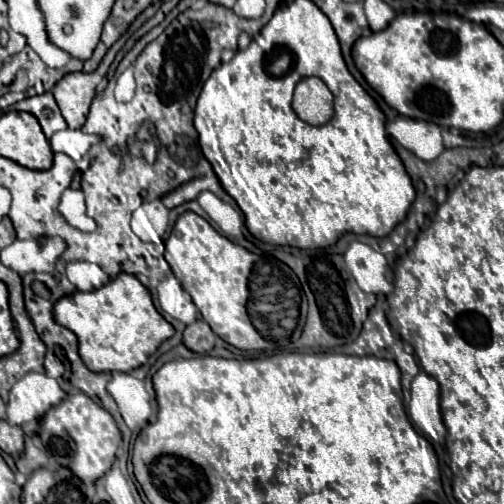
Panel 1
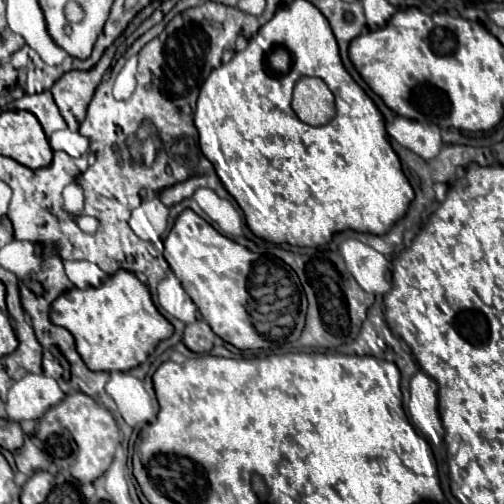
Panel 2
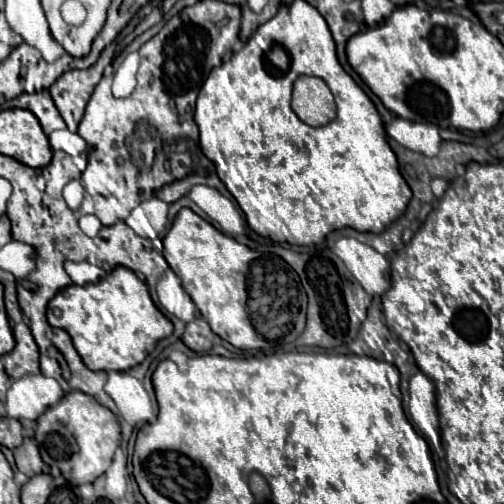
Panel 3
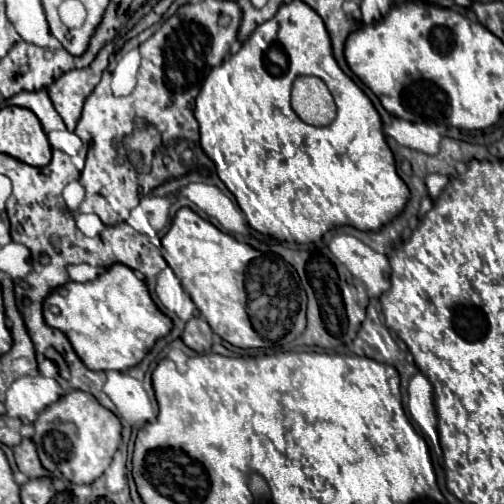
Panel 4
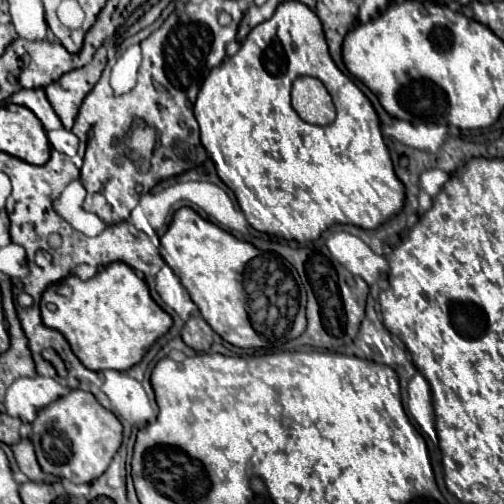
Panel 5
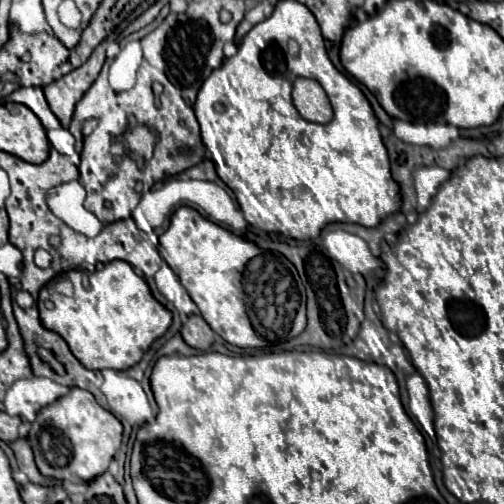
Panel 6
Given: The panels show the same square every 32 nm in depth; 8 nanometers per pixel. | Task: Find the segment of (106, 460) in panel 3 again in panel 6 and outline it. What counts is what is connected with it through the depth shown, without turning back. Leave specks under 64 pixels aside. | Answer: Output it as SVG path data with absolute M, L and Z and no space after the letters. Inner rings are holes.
M72 388L66 396L48 404L48 408L42 408L36 414L28 440L42 474L76 484L78 480L90 482L106 472L110 460L120 448L122 424L112 412L104 410L90 392Z

